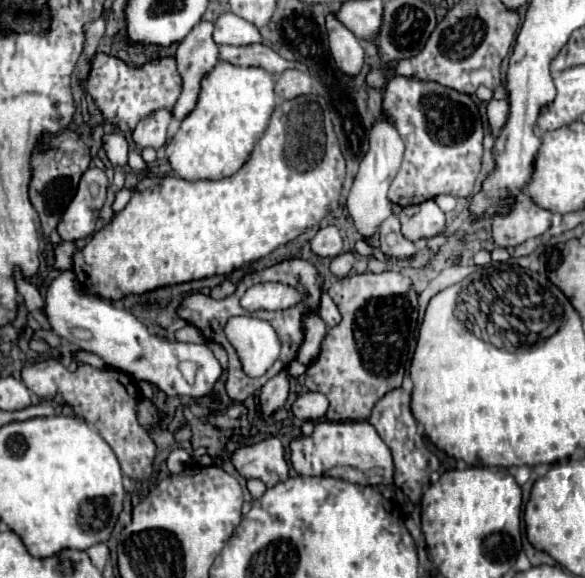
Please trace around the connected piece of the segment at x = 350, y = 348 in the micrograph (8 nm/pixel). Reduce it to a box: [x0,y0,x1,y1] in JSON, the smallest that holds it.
[306,272,418,422]

